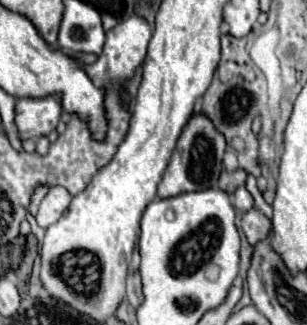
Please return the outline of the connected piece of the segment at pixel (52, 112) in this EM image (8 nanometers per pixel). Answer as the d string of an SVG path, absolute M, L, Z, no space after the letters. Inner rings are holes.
M48 95L42 99L20 99L16 103L16 125L20 139L42 137L56 129L62 117L62 95Z

